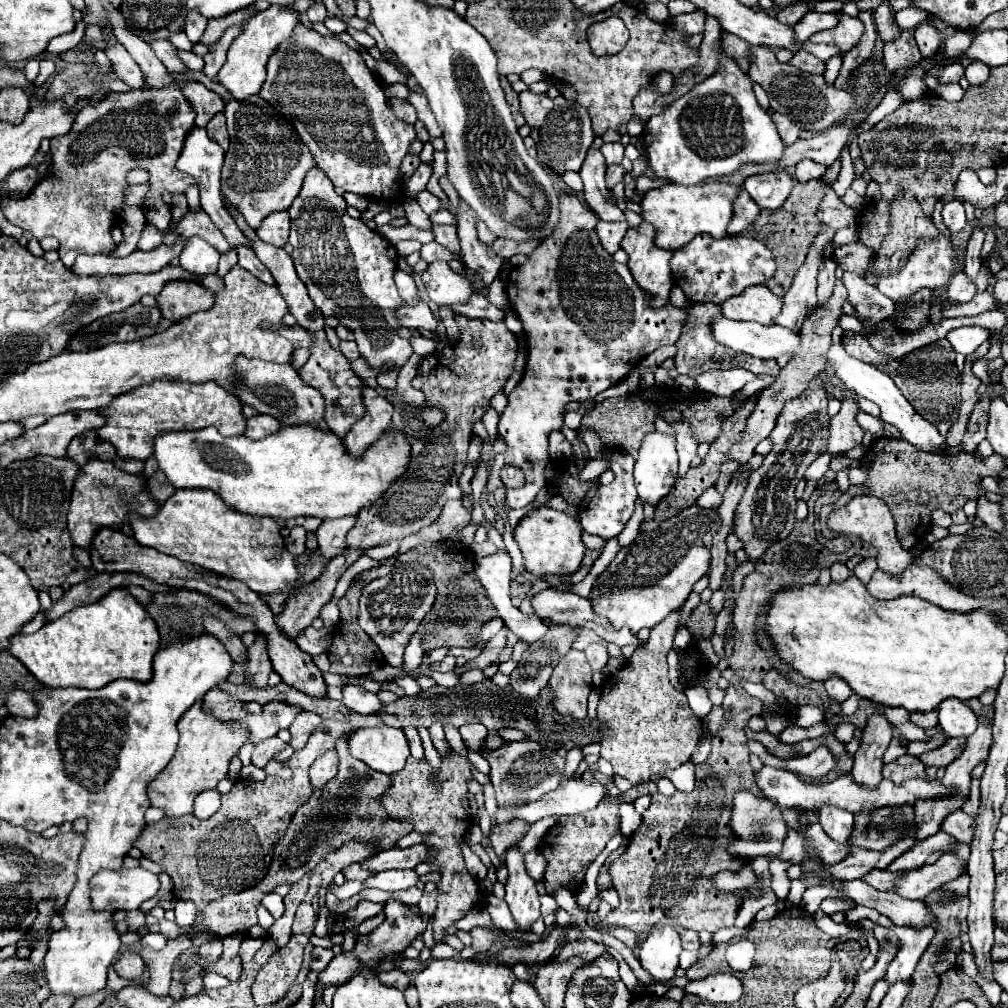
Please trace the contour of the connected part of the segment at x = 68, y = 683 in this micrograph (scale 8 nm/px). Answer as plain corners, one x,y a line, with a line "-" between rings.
117,588
89,606
79,606
55,620
53,624
45,624
35,634
15,634
11,638
9,652
45,686
49,688
103,688
113,680
127,678
137,682
147,682
153,674
153,656
157,654
157,626
149,616
145,616
145,608
125,590

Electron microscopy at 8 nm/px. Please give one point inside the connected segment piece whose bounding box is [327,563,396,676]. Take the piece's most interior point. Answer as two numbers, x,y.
351,653

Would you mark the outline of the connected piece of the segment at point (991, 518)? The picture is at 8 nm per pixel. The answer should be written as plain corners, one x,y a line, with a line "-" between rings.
979,482
979,490
981,490
981,496
977,498
977,502
979,502
979,506
977,506
977,518
981,518
983,520
983,524
987,526
987,528
991,528
991,530
995,530
995,532
1001,532
1001,516
999,516
999,504
997,502
989,502
987,498
985,498
985,490
983,490
983,486
981,486
981,482

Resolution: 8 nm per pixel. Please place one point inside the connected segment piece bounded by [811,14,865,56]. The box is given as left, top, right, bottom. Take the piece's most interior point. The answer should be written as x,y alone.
847,35

